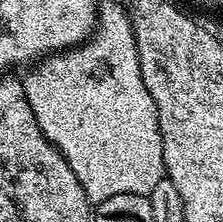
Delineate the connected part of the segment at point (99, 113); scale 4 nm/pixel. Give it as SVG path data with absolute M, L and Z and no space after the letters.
M98 26L84 43L68 51L46 55L30 71L33 72L24 76L23 82L31 113L35 113L35 121L47 141L56 145L75 177L79 177L79 185L83 185L90 204L107 201L107 197L115 197L115 193L148 196L151 189L166 178L155 101L151 101L151 93L147 93L147 85L143 85L139 73L139 53L132 26Z

